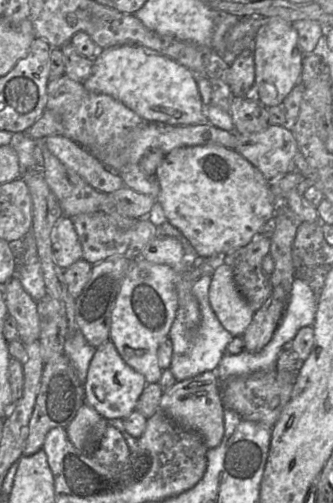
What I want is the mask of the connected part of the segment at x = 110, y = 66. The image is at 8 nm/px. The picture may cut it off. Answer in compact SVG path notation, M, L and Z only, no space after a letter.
M138 45L98 50L93 60L91 75L83 83L87 91L111 96L148 123L171 126L207 123L196 75L176 61Z

